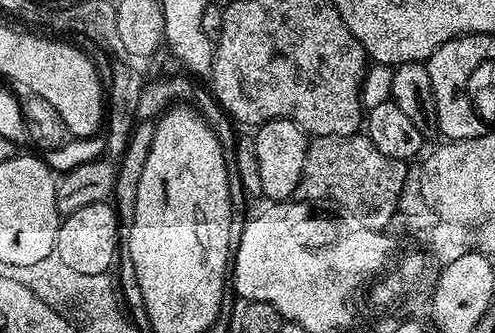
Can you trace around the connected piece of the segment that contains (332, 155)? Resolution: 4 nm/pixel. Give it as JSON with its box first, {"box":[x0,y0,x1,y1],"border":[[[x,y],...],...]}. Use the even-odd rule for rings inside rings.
{"box":[295,135,410,230],"border":[[[367,135],[314,136],[308,142],[306,162],[302,166],[302,178],[296,187],[295,199],[300,202],[329,200],[330,203],[345,208],[356,219],[353,221],[358,222],[359,227],[384,230],[389,227],[398,210],[400,195],[410,175],[408,168],[409,165],[403,160],[386,158],[386,154],[382,154],[382,150],[378,150],[378,146],[374,146],[374,142],[370,142]]]}

